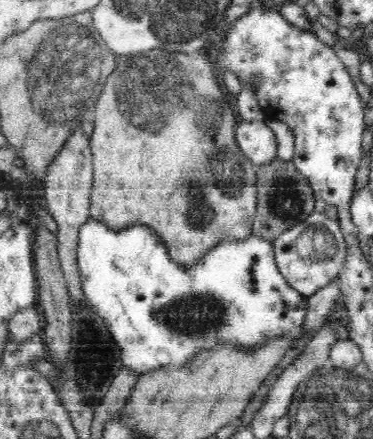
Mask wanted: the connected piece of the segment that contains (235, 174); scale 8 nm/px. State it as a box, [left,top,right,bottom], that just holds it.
[89,50,259,269]

